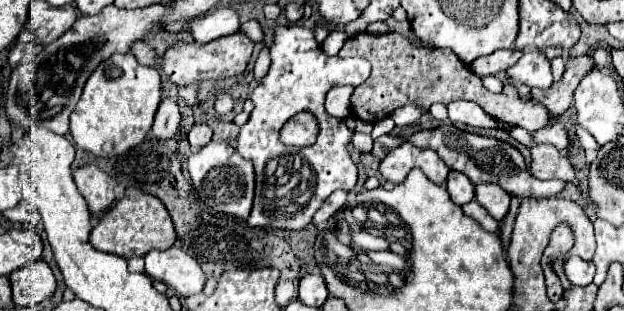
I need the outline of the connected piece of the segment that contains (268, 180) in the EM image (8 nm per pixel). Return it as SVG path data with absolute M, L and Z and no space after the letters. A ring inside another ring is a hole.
M277 25L275 43L269 47L271 67L251 93L253 111L249 121L239 129L235 149L241 157L255 167L255 199L247 219L249 227L263 229L305 229L321 203L337 189L351 191L357 183L357 165L351 161L347 143L351 131L343 119L335 119L325 113L325 95L337 85L361 85L371 65L361 59L327 57L317 45L313 31L297 25ZM299 111L311 111L319 119L319 137L311 147L287 147L279 143L279 129L291 115Z

